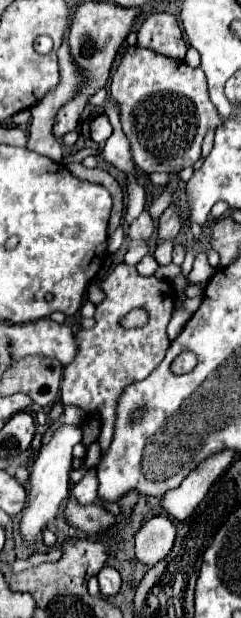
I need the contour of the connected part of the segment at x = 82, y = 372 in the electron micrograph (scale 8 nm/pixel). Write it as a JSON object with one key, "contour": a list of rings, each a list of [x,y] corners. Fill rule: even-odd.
{"contour":[[[125,262],[117,264],[101,280],[101,288],[105,290],[107,296],[97,306],[95,326],[91,330],[81,330],[77,334],[79,354],[75,362],[65,366],[65,374],[61,382],[61,400],[63,404],[77,406],[91,416],[101,418],[101,434],[97,442],[103,456],[111,444],[115,408],[121,392],[131,382],[147,378],[165,358],[165,352],[171,344],[171,340],[167,338],[167,324],[175,306],[175,298],[173,298],[175,288],[171,280],[163,280],[155,276],[151,278],[139,276],[135,266],[129,266]],[[133,308],[145,308],[149,312],[149,322],[141,328],[127,330],[119,324],[119,320]]]}

